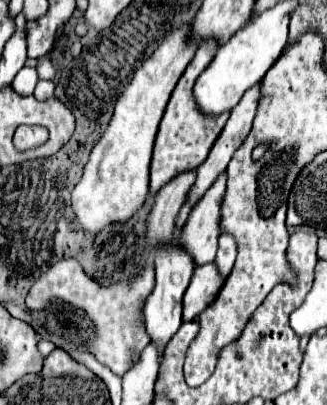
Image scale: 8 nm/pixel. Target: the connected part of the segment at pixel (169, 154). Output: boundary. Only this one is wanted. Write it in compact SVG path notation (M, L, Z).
M217 39L205 41L197 49L193 61L185 69L183 77L179 79L179 83L177 83L177 87L175 87L171 99L169 99L169 105L165 109L165 115L163 115L163 121L161 121L161 127L159 127L159 133L157 133L157 141L155 141L155 151L153 151L153 161L151 161L151 189L149 189L149 193L157 193L175 175L199 167L207 159L213 143L217 141L219 133L223 131L223 127L229 119L229 113L217 115L217 117L203 115L203 111L199 111L195 97L193 97L195 79L199 77L199 73L205 71L207 63L211 63L211 57L215 57L217 49L219 49Z

